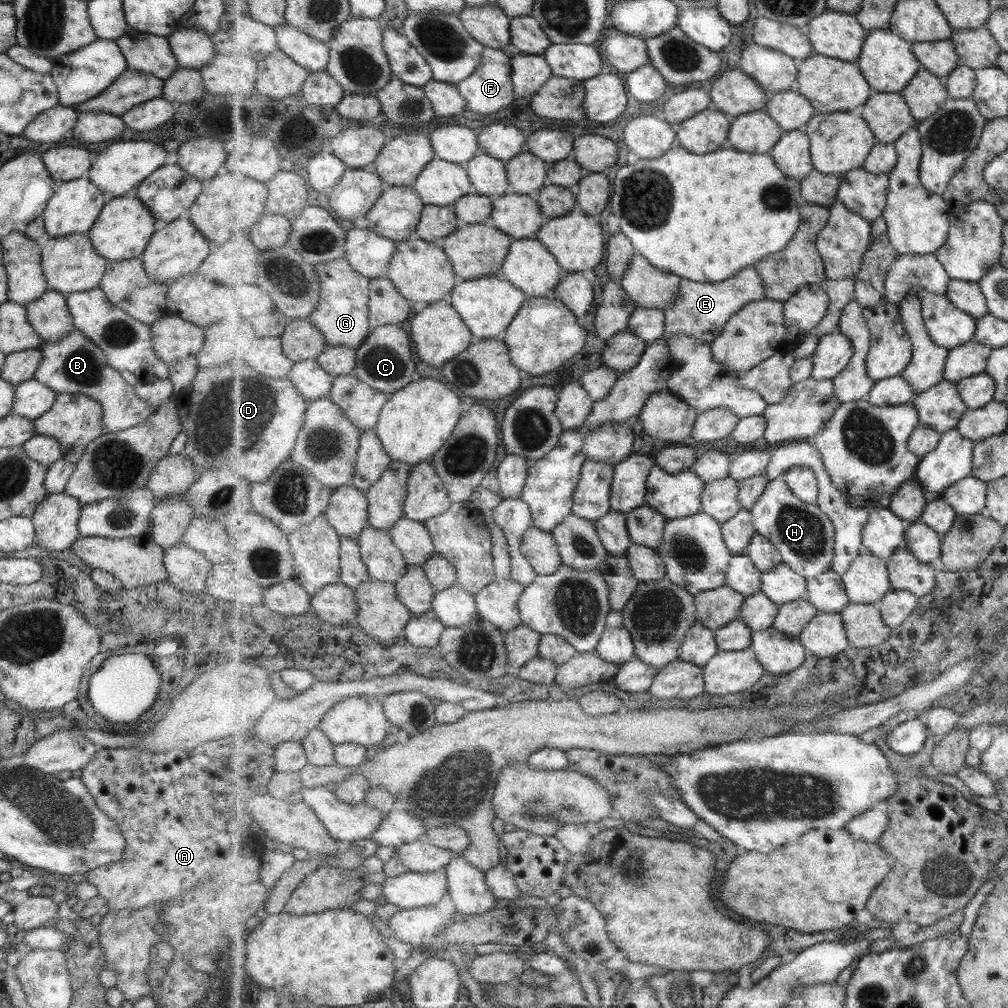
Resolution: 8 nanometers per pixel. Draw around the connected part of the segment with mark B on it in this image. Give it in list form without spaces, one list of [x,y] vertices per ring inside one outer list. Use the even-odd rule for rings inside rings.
[[[71,331],[63,340],[43,341],[39,351],[42,357],[33,379],[56,394],[78,393],[95,400],[101,406],[105,432],[117,432],[139,425],[156,410],[135,395],[133,386],[127,384],[119,372],[106,363],[103,351],[79,331]]]

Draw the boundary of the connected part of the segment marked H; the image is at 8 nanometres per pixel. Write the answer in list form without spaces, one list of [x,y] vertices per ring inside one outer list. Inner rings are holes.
[[[783,477],[772,480],[764,490],[753,513],[756,533],[766,536],[777,545],[782,560],[806,578],[815,578],[832,568],[835,556],[835,528],[818,504],[801,500]]]

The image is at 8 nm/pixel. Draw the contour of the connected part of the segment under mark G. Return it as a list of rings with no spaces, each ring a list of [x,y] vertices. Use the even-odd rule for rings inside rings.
[[[346,258],[321,263],[315,265],[315,268],[320,280],[322,299],[309,319],[326,336],[329,346],[345,346],[357,350],[372,331],[370,279],[357,272]]]

